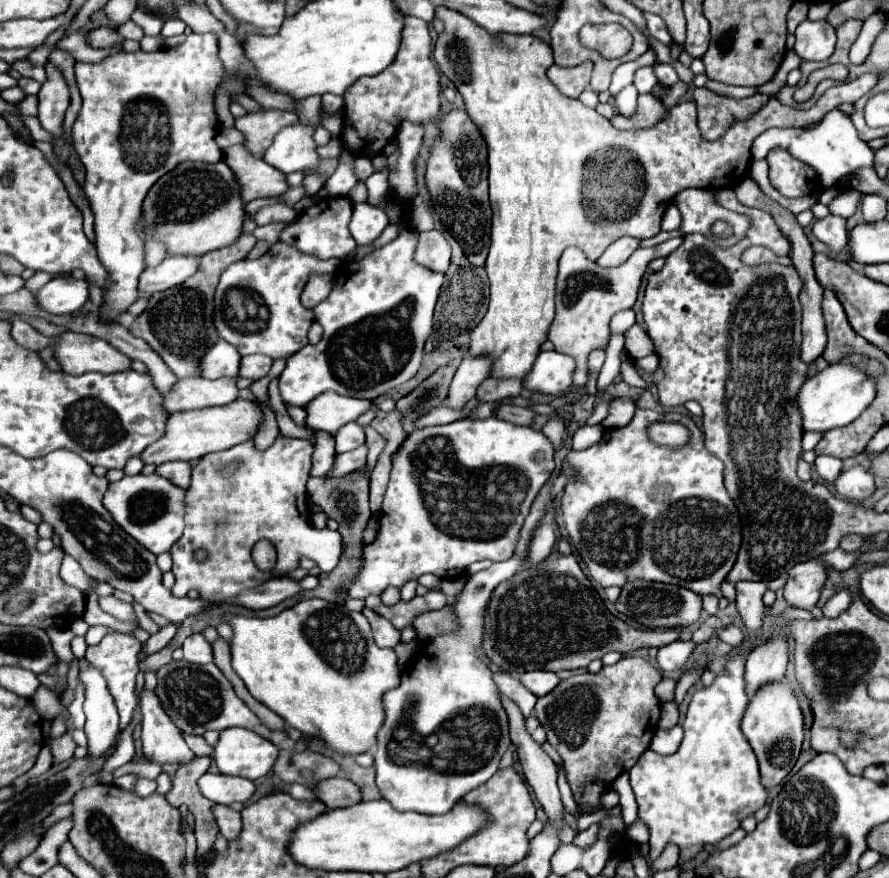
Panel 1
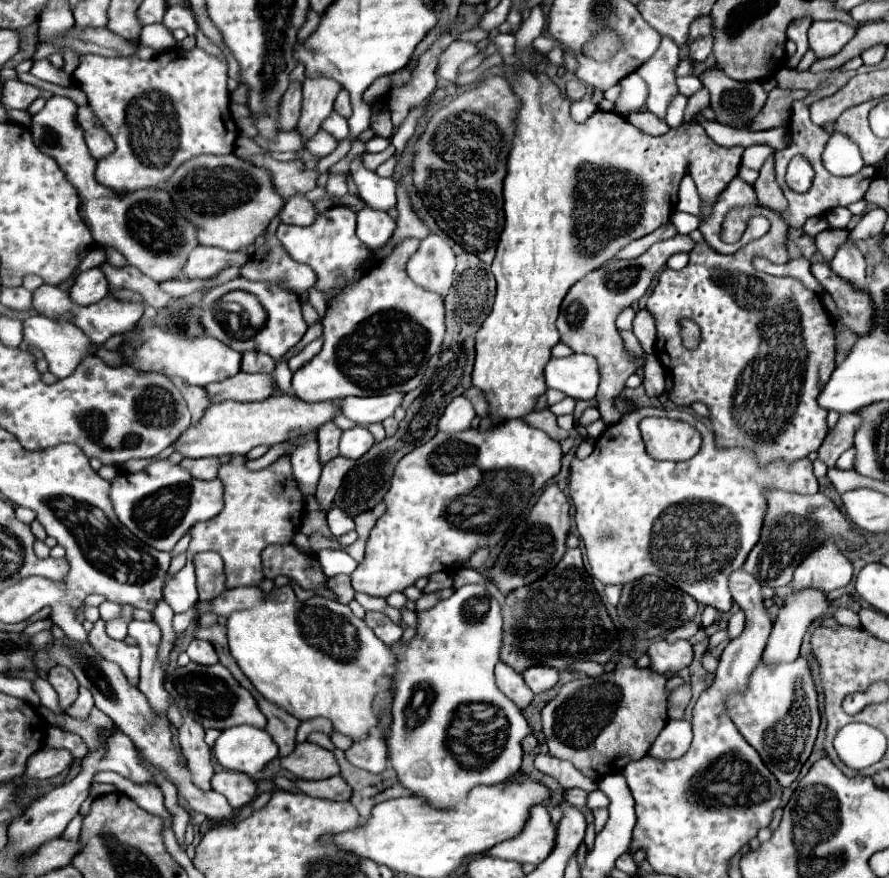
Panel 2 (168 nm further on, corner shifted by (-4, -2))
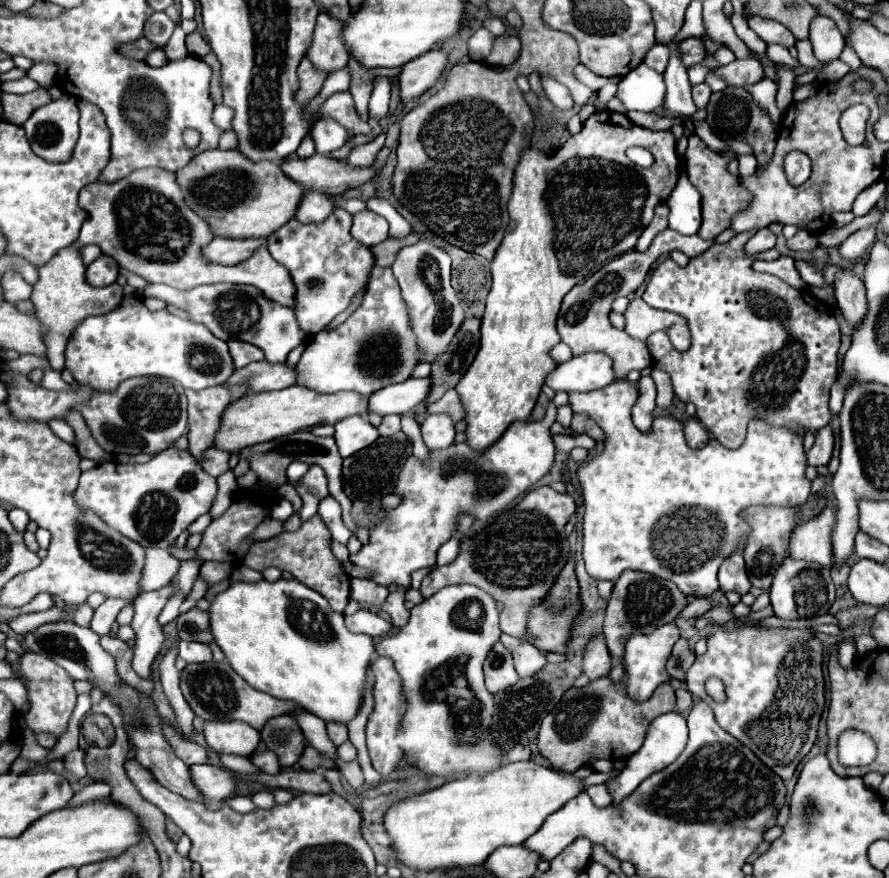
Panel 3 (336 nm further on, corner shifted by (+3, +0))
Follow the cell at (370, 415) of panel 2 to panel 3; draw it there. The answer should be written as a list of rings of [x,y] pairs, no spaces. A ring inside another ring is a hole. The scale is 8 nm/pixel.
[[[431,377],[425,379],[407,379],[399,385],[385,387],[383,391],[377,391],[375,395],[369,395],[371,399],[371,411],[379,415],[405,415],[411,409],[415,409],[419,403],[425,403],[431,391]]]

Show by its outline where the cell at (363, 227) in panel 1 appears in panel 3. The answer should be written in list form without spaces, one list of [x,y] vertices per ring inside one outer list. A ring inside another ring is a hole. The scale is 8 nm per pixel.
[[[369,209],[353,215],[351,235],[359,243],[363,243],[365,247],[373,247],[373,245],[385,241],[387,239],[387,231],[389,231],[387,221],[381,215],[369,211]]]

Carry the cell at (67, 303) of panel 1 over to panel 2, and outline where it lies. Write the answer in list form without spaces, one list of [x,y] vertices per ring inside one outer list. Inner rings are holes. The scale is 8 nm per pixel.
[[[90,269],[80,273],[70,287],[70,299],[82,307],[98,303],[106,295],[108,295],[108,285],[100,269]]]

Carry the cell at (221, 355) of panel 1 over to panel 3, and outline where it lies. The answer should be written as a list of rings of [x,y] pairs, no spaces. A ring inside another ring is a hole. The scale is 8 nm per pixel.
[[[137,289],[133,293],[125,293],[115,311],[87,317],[75,327],[65,349],[65,369],[71,371],[77,383],[89,385],[97,391],[113,393],[121,381],[149,375],[177,379],[185,389],[201,391],[213,385],[223,385],[233,375],[235,365],[227,343],[217,339],[207,327],[181,319],[165,309],[149,311],[143,303],[143,291]],[[197,345],[211,347],[217,353],[219,363],[215,363],[213,373],[203,373],[189,365],[191,349]]]

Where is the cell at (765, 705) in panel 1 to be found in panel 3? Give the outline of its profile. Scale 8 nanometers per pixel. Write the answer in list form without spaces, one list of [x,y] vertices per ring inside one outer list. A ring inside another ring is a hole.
[[[755,621],[741,625],[725,625],[715,631],[707,641],[707,653],[697,657],[693,667],[687,671],[687,689],[711,705],[715,719],[721,729],[745,743],[771,771],[783,781],[789,781],[797,765],[805,759],[817,739],[817,723],[825,707],[825,679],[823,679],[823,643],[807,629],[769,629]],[[719,677],[725,683],[727,701],[715,703],[705,693],[705,681]]]

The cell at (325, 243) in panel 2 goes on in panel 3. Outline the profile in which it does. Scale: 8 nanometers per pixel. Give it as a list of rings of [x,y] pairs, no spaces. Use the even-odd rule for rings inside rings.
[[[335,209],[323,223],[299,223],[287,221],[283,227],[269,235],[267,247],[273,259],[285,265],[295,281],[295,317],[299,327],[307,335],[315,335],[339,313],[343,313],[355,293],[359,293],[369,281],[369,273],[375,267],[371,249],[355,241],[349,233],[351,215],[345,209]]]

